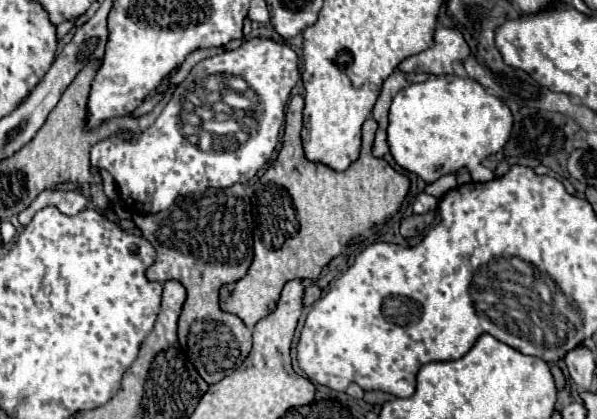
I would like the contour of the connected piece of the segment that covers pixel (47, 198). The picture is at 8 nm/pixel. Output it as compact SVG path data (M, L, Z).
M42 191L42 193L36 197L36 201L18 215L18 221L20 221L22 225L28 225L30 219L34 217L34 213L40 211L40 209L44 209L46 205L54 205L54 207L58 207L58 209L60 209L62 213L66 213L66 215L76 215L78 211L82 211L82 209L88 205L82 197L84 197L84 195L80 195L80 193L70 193L70 191Z

